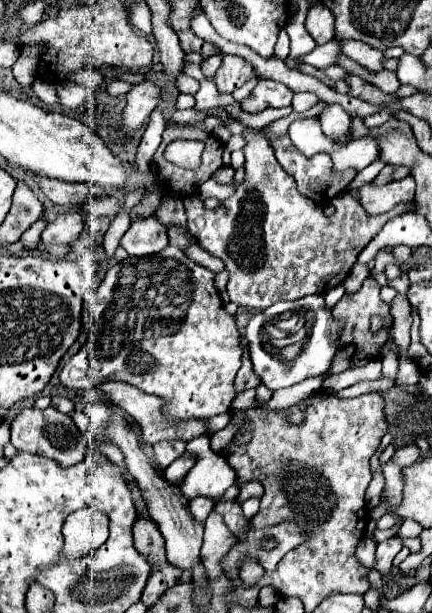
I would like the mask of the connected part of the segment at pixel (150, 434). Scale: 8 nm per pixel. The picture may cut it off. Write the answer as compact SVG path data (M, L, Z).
M103 382L99 386L99 390L107 396L107 400L111 404L115 404L117 408L125 410L141 428L141 438L143 438L143 444L157 444L157 442L171 442L171 440L191 440L191 438L197 438L201 434L205 434L205 420L197 422L173 422L173 420L167 420L167 418L161 418L161 400L159 398L153 398L151 394L145 394L141 392L139 388L131 386L131 384L125 384L125 382Z

